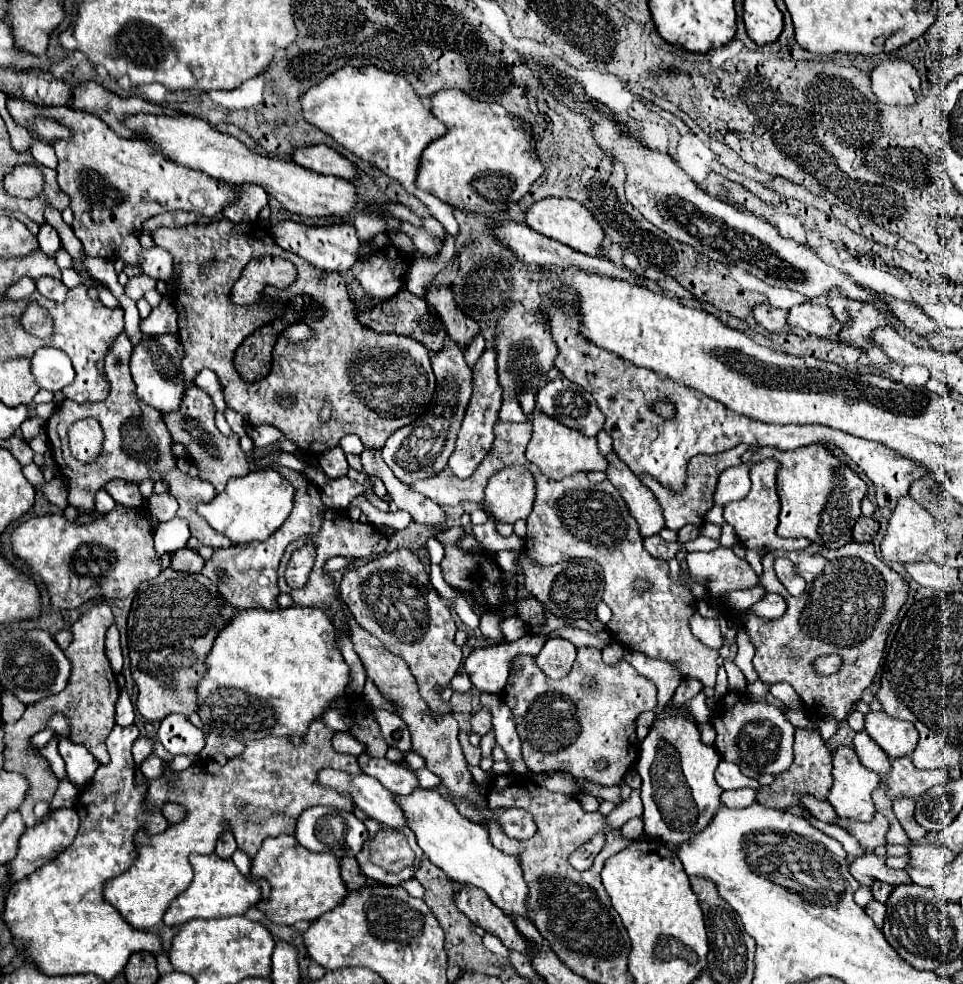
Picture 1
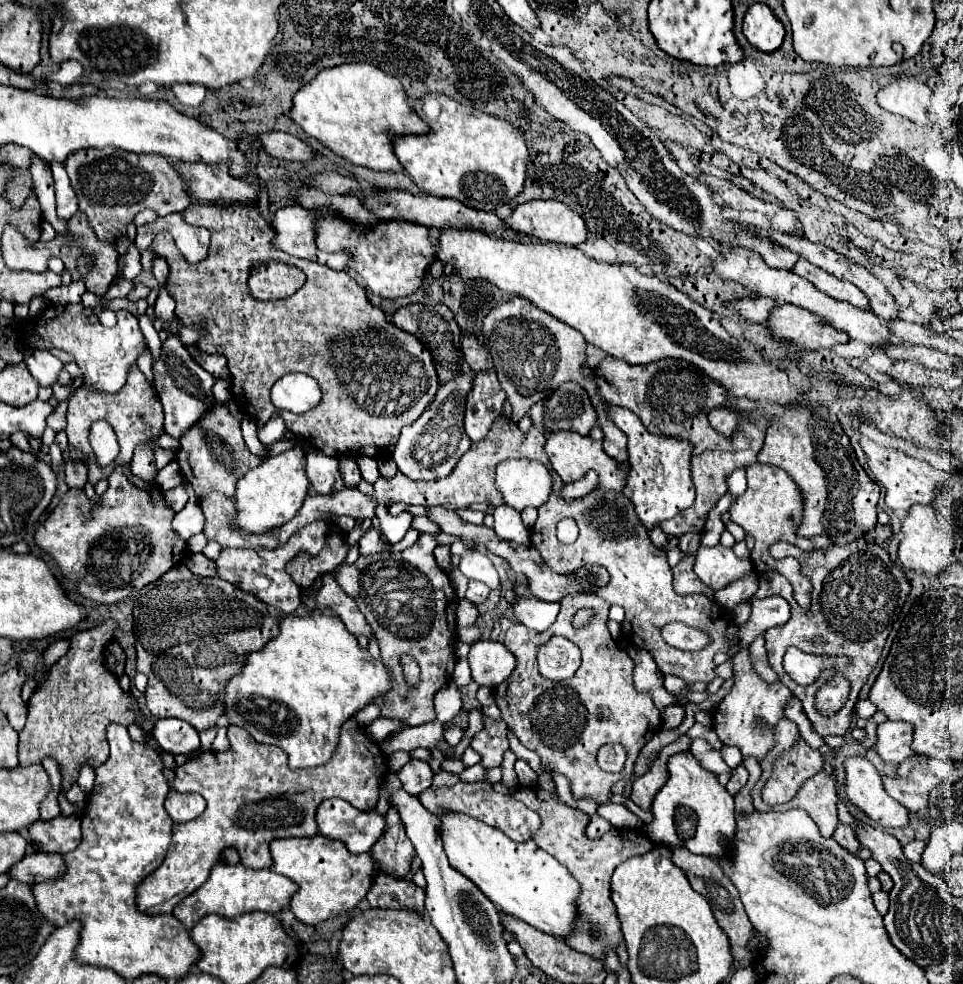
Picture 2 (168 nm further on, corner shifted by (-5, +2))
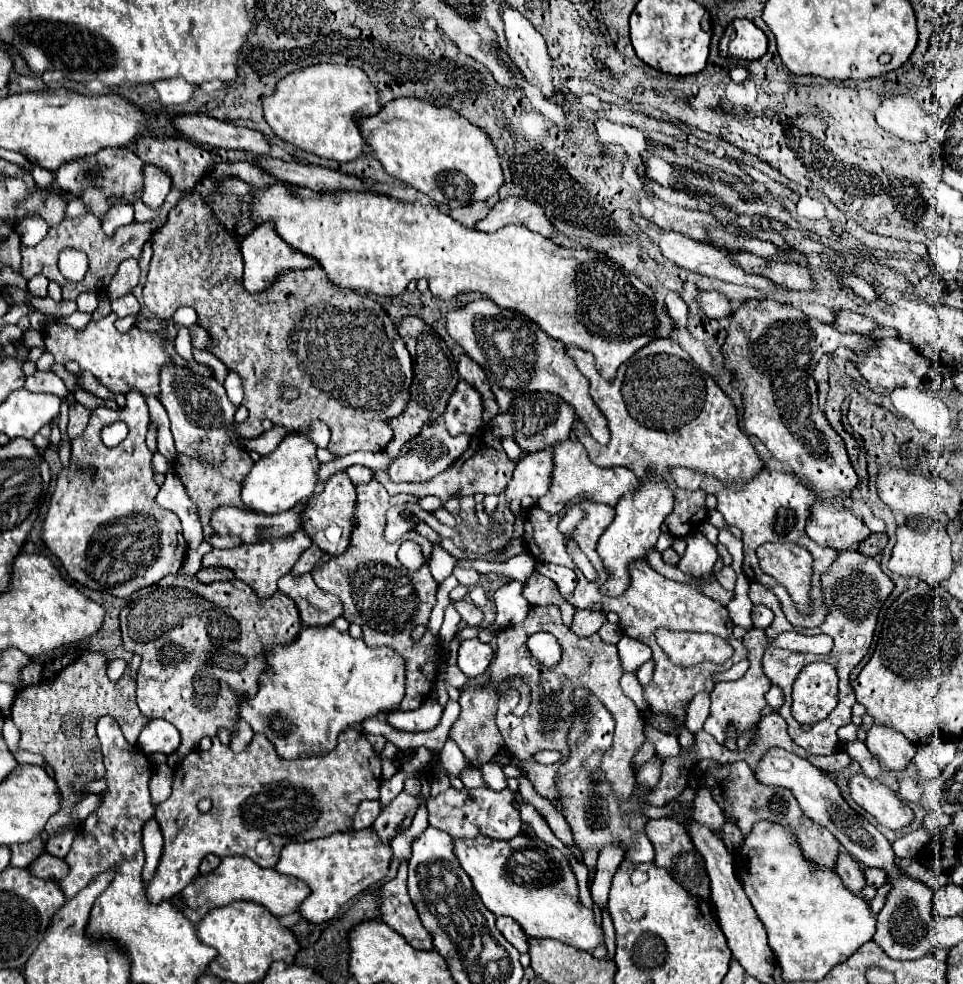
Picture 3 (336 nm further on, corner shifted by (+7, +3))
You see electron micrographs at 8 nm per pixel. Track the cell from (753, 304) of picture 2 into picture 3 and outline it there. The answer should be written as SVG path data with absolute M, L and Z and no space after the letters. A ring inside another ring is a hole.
M700 292L696 300L708 318L728 318L734 312L730 300L718 292Z

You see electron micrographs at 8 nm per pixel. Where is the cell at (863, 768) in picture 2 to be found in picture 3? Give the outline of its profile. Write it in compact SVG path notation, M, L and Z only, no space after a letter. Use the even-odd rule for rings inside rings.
M858 774L850 780L850 794L856 804L860 804L878 820L878 824L888 830L902 830L914 818L912 808L904 804L892 788L878 780L870 780L864 774Z

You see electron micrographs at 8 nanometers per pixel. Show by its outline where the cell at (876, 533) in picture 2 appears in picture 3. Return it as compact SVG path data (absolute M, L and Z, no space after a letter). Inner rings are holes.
M870 534L864 542L860 542L860 548L858 550L860 550L860 554L866 554L870 558L876 558L884 550L886 542L888 542L888 536L886 534Z

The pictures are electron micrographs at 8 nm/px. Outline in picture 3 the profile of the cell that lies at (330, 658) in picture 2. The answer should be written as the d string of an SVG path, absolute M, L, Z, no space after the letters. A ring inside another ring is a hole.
M334 626L302 628L300 636L290 646L274 646L268 652L268 670L260 678L260 690L256 696L246 698L240 706L240 718L246 720L256 734L264 734L286 760L320 756L338 744L338 736L350 728L362 724L376 714L392 712L404 698L404 658L392 648L370 648L362 638L352 638L346 632L338 632Z

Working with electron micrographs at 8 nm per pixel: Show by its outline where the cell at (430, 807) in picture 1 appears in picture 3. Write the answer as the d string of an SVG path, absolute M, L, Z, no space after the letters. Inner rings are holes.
M518 834L506 842L480 836L474 840L462 838L454 842L454 854L472 878L484 906L498 916L514 918L530 938L554 938L584 952L604 944L604 932L596 924L594 910L580 902L568 856L534 834Z

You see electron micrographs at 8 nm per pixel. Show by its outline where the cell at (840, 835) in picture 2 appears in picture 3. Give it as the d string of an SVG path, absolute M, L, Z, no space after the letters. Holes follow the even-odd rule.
M840 852L836 872L838 872L838 876L842 878L844 886L848 886L848 890L852 890L852 894L860 894L860 898L862 898L864 902L868 902L868 900L864 898L864 894L862 894L862 888L866 886L866 882L864 882L864 874L860 872L858 862L856 862L850 854Z

